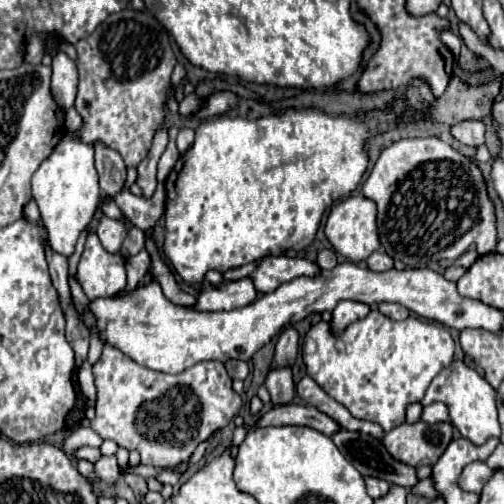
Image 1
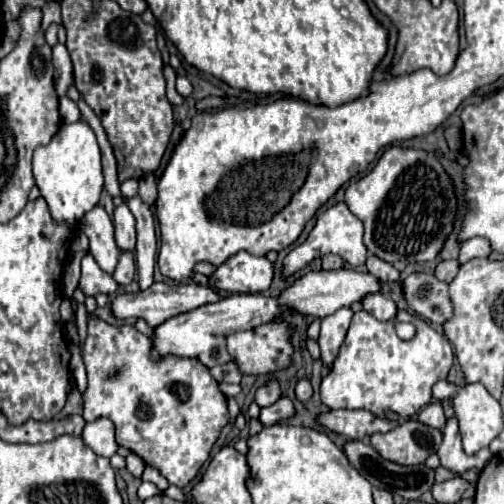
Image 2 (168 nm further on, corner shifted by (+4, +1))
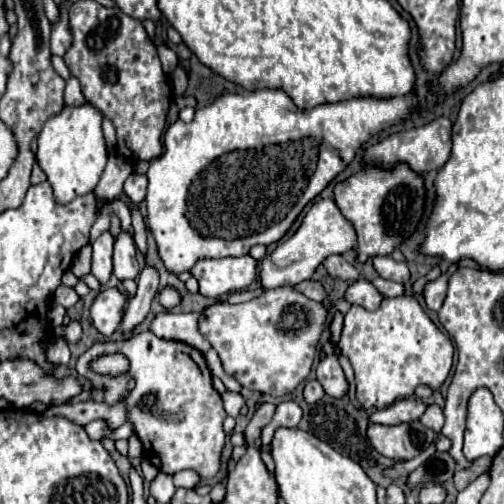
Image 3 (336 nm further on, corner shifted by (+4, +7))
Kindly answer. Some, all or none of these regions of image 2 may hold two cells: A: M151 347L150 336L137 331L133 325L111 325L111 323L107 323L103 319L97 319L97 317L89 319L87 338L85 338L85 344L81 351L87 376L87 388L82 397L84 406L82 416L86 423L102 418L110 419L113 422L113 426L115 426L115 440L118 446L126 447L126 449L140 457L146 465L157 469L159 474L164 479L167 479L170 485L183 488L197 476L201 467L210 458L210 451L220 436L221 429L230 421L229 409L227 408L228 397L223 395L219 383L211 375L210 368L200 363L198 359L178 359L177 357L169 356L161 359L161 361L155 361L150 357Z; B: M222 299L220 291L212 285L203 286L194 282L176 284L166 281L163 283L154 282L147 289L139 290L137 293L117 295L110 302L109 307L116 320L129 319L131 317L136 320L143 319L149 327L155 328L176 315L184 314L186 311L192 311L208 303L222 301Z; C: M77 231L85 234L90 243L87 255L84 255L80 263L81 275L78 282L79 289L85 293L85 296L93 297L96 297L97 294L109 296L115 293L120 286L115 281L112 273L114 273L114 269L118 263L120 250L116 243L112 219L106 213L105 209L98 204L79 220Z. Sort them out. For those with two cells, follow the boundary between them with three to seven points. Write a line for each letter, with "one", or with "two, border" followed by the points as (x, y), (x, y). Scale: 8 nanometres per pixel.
A: one
B: one
C: two, border (88, 251), (97, 265), (102, 270), (106, 270), (111, 274)

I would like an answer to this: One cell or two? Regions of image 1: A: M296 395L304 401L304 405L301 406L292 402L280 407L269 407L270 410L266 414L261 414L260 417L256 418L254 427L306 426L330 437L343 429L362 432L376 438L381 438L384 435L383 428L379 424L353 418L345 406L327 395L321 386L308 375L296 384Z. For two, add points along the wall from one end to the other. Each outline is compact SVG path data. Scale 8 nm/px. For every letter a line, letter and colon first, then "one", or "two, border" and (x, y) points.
A: two, border (305, 404), (314, 405), (319, 408), (335, 419), (343, 428)

